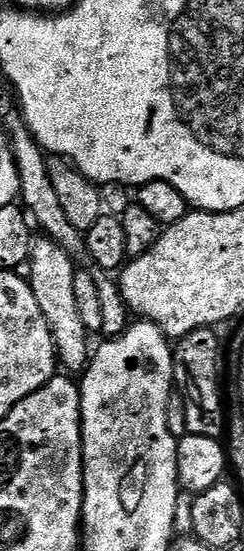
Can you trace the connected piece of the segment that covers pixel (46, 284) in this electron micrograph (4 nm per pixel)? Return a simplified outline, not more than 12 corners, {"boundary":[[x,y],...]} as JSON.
{"boundary":[[50,237],[33,239],[28,281],[58,361],[92,357],[76,308],[76,262]]}

